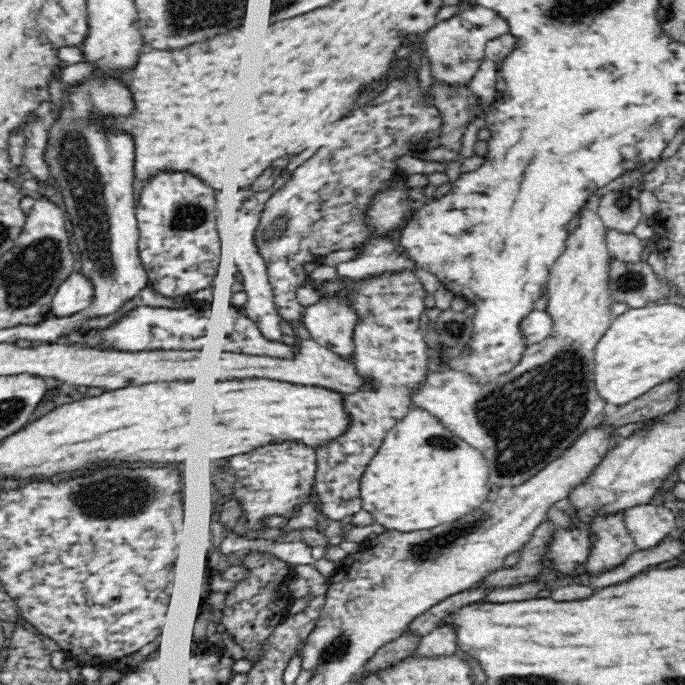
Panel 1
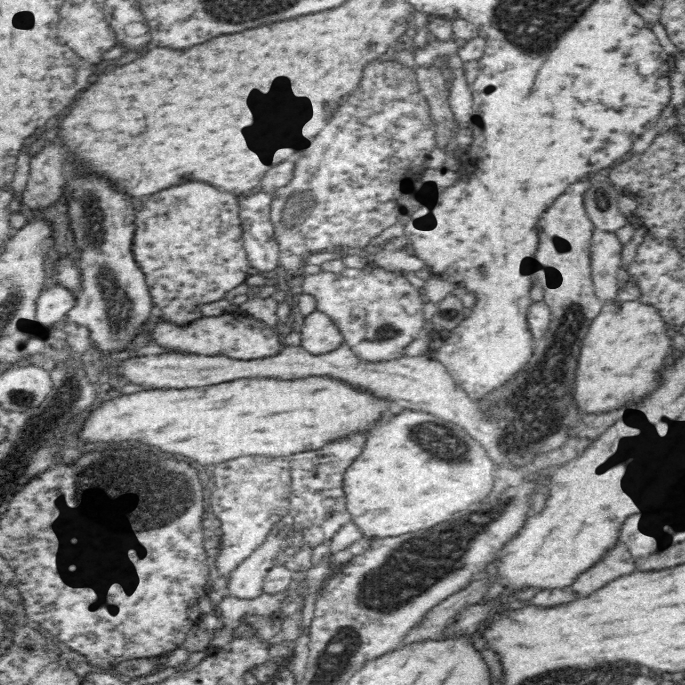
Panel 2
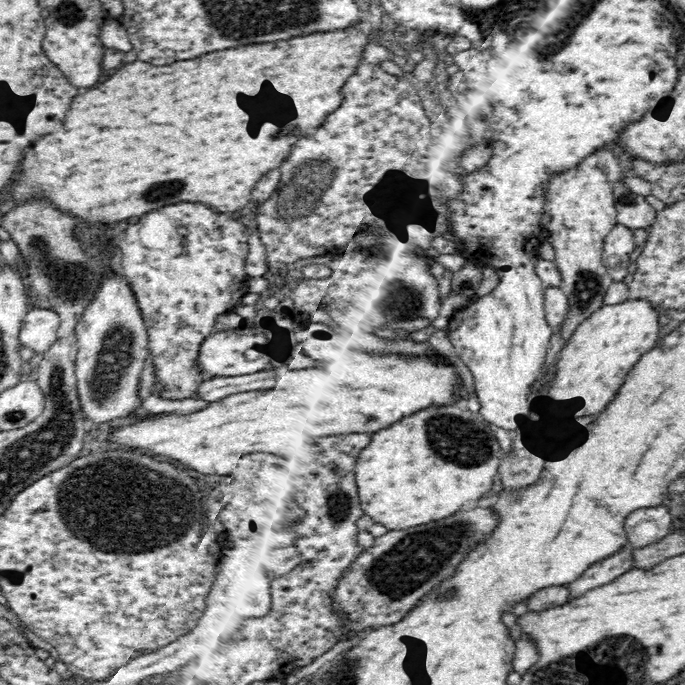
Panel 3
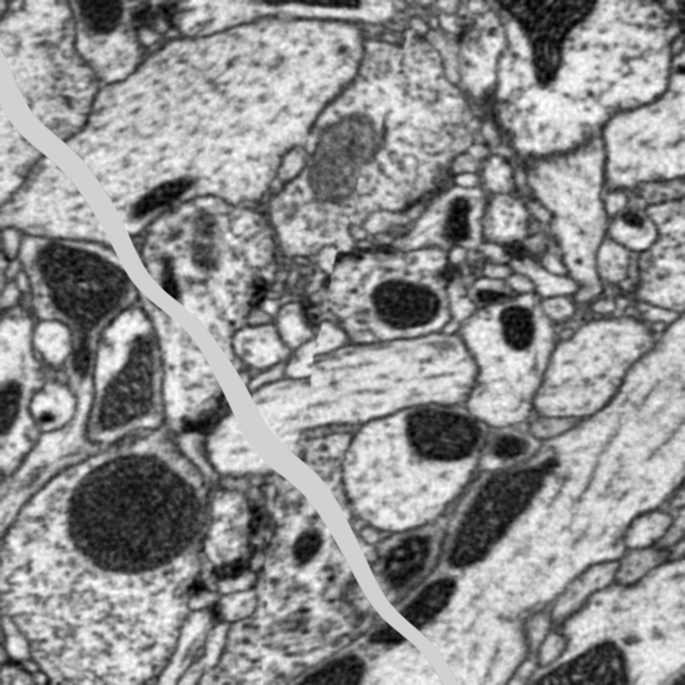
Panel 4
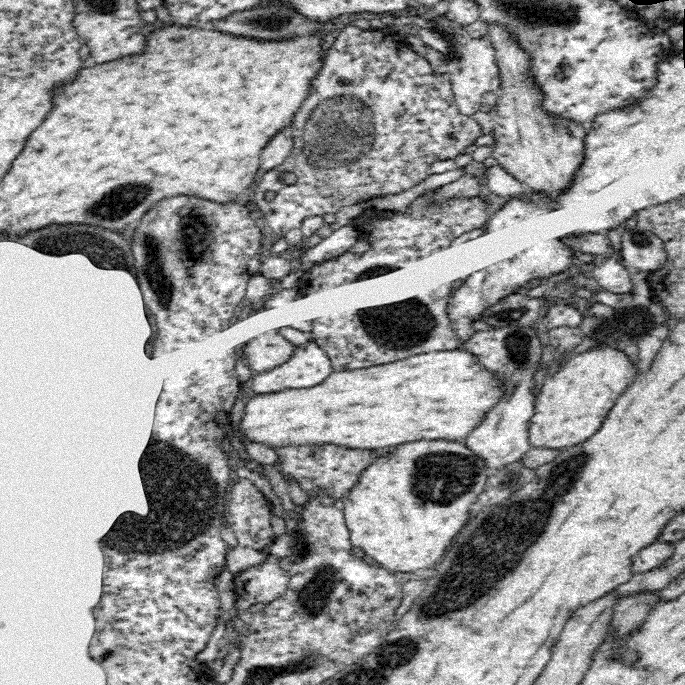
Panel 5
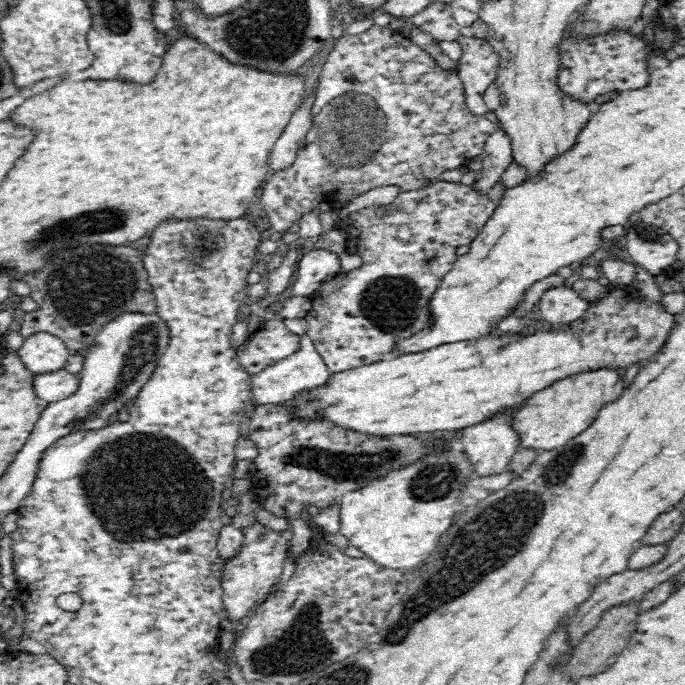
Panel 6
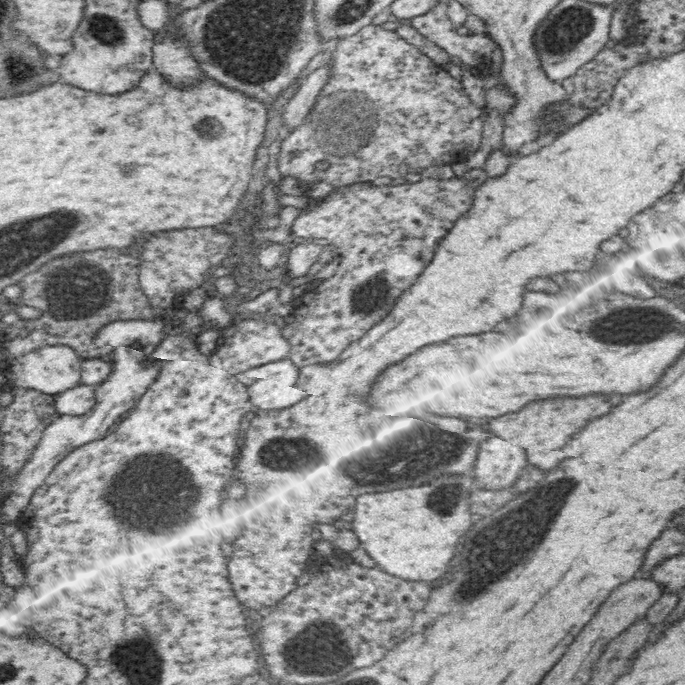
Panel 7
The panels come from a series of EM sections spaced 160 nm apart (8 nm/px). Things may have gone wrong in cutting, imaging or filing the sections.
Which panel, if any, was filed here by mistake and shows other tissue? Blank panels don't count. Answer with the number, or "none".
none

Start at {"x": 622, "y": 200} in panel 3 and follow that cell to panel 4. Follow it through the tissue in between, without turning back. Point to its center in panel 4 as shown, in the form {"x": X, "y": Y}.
{"x": 634, "y": 228}

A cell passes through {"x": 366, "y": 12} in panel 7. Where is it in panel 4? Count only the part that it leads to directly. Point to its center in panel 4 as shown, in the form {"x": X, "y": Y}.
{"x": 580, "y": 40}

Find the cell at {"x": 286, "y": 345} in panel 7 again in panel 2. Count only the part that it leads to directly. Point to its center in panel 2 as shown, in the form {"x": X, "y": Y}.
{"x": 233, "y": 335}

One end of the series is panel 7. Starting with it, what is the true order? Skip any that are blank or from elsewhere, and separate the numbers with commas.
7, 6, 5, 4, 3, 2, 1

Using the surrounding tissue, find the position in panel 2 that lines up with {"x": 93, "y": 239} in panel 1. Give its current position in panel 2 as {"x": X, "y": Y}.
{"x": 85, "y": 240}

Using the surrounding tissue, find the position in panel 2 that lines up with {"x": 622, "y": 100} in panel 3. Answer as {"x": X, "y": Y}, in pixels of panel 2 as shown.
{"x": 609, "y": 120}

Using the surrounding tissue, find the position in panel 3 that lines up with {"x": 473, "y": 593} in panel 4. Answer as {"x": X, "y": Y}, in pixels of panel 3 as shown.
{"x": 475, "y": 593}

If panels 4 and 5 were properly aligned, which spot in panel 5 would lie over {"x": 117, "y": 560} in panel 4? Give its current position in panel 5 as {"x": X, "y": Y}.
{"x": 128, "y": 542}

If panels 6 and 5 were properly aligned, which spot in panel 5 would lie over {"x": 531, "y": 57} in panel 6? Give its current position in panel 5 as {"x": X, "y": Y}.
{"x": 530, "y": 55}

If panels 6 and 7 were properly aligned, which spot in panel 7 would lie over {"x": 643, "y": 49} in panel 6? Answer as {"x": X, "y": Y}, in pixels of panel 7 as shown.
{"x": 625, "y": 48}

